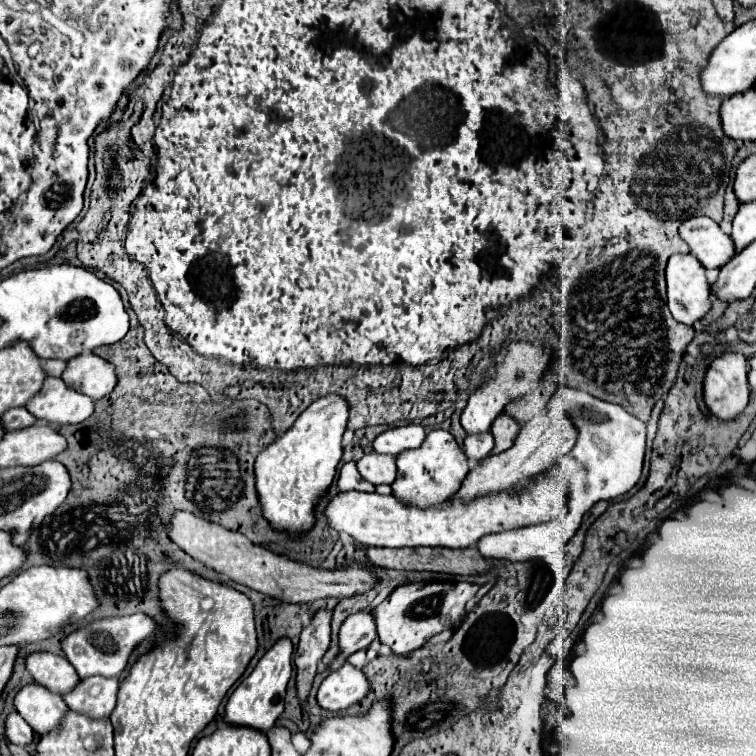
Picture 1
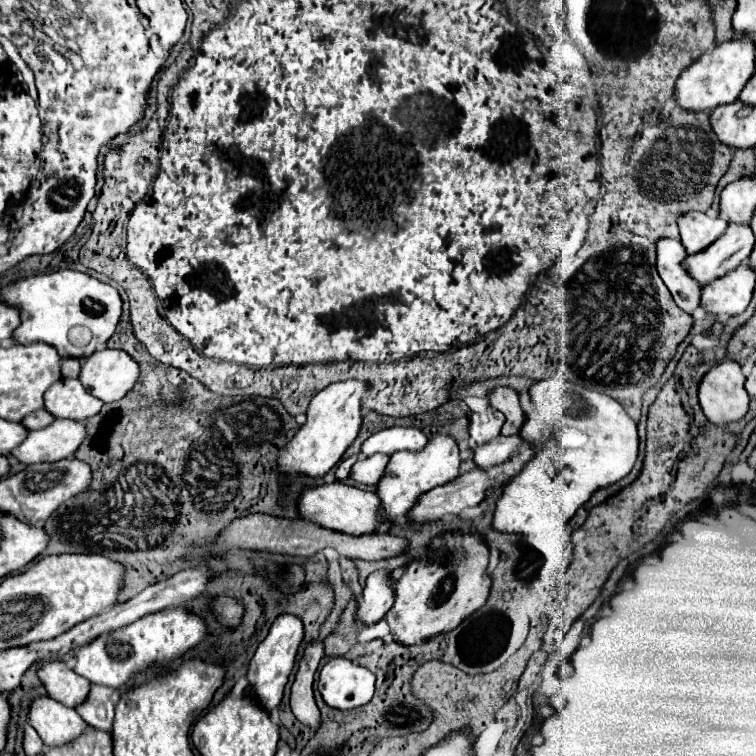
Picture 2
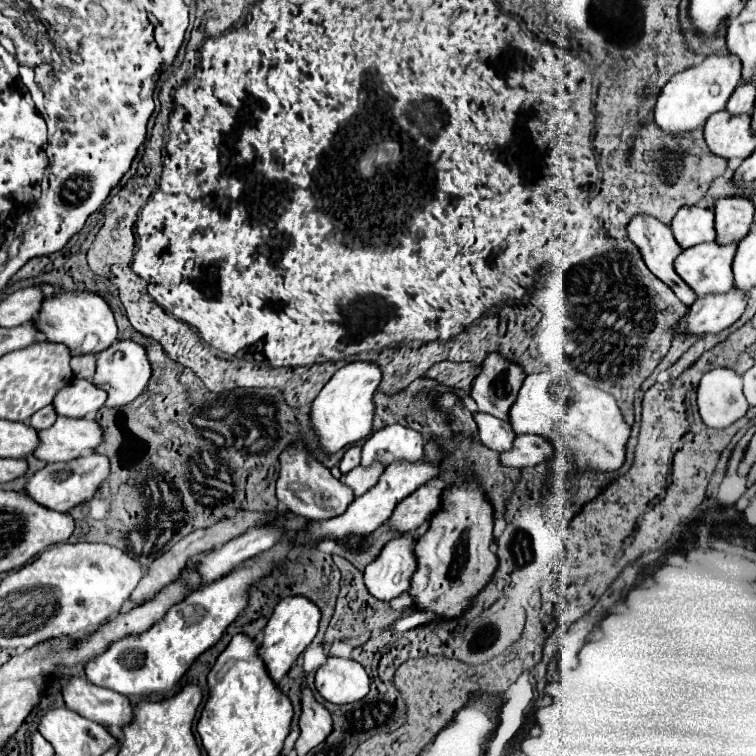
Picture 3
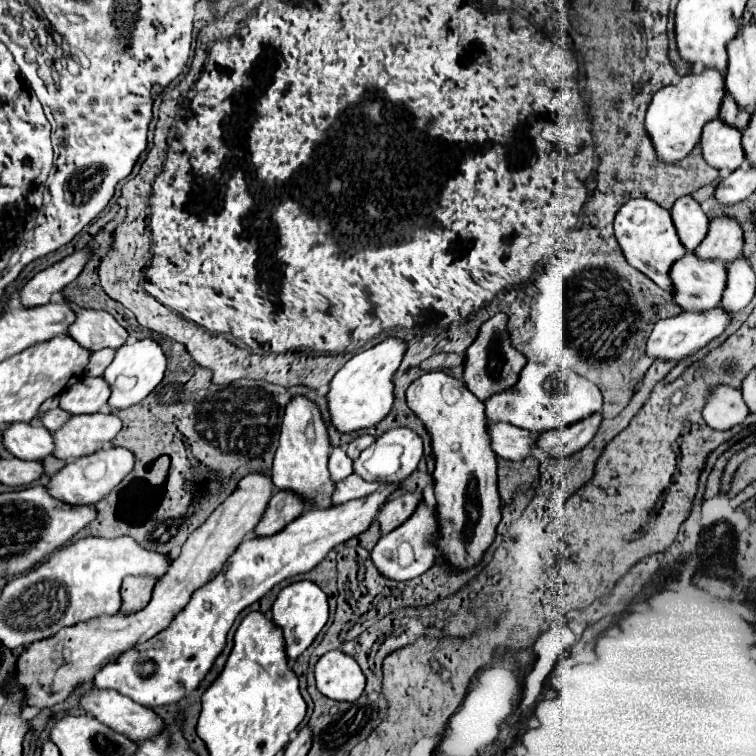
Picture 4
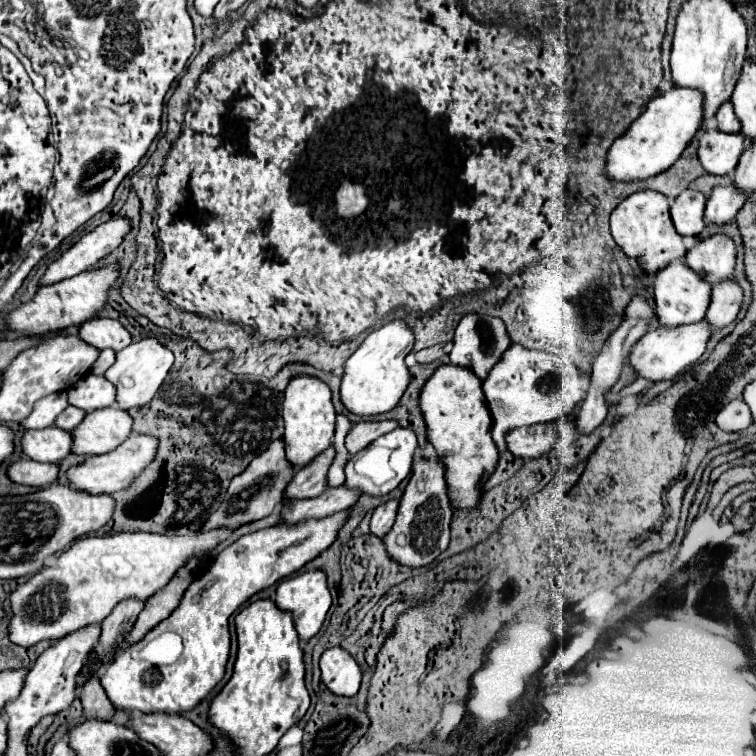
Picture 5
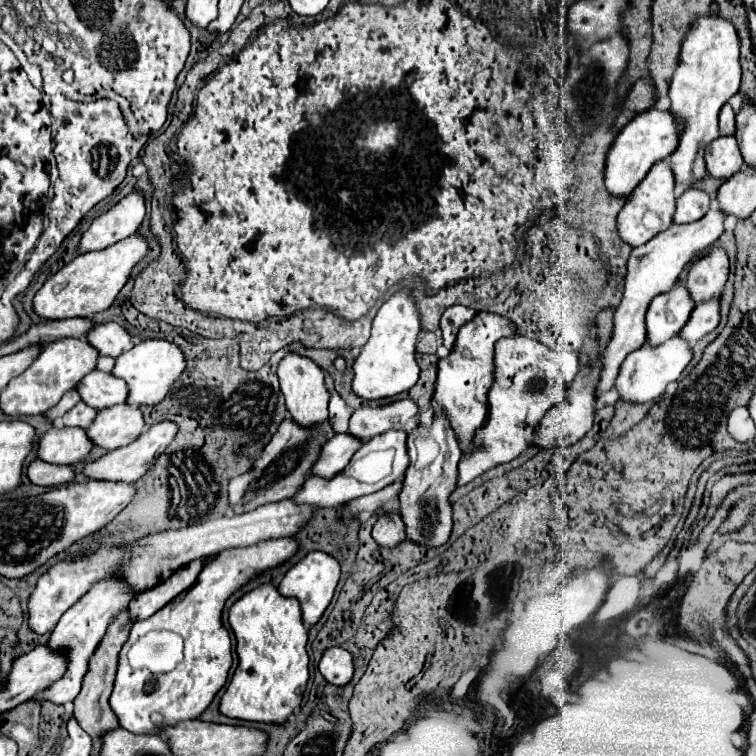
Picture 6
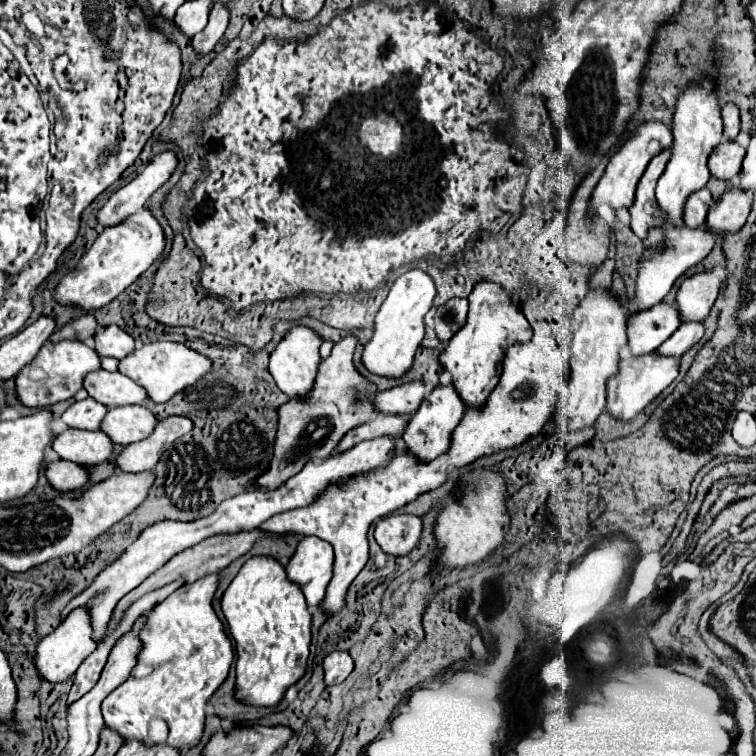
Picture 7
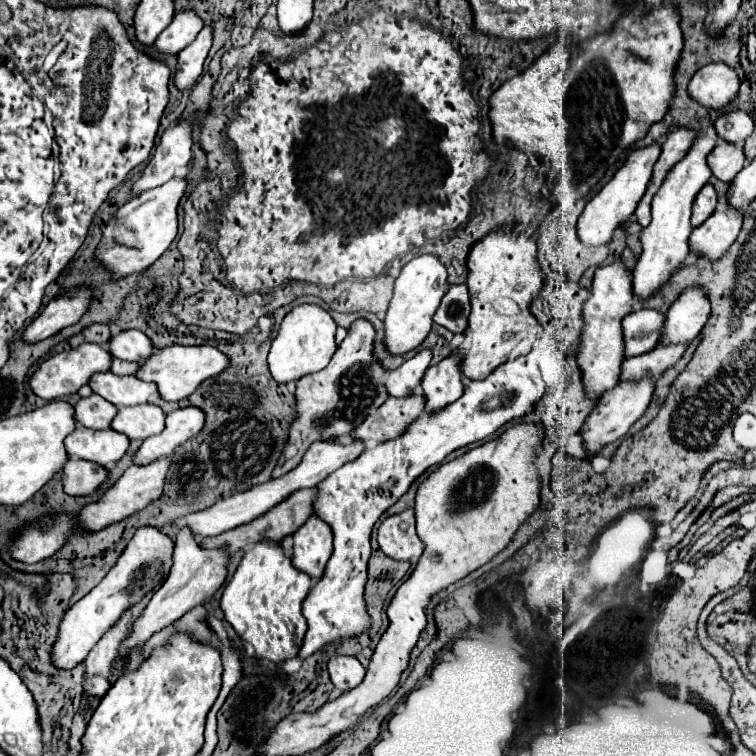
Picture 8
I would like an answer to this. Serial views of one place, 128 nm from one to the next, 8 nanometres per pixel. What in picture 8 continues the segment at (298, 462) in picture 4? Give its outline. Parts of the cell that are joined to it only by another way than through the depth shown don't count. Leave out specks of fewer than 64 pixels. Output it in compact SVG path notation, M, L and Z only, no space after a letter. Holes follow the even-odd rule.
M312 304L296 306L282 320L280 332L276 340L272 342L272 348L268 354L268 366L270 366L272 378L280 384L290 384L290 382L300 380L306 374L322 370L330 362L332 354L336 352L334 334L336 334L336 324L330 312L322 310L320 306L312 306Z

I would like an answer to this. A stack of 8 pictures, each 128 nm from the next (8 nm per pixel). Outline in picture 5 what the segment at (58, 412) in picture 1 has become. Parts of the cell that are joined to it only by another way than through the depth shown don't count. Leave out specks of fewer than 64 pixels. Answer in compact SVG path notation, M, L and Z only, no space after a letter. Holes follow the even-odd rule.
M86 374L68 390L68 402L84 412L106 408L116 402L116 388L104 376Z

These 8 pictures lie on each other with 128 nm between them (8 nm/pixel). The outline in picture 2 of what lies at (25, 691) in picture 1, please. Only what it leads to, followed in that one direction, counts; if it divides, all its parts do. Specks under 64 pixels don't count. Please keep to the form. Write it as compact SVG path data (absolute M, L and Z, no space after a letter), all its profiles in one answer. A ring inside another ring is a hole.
M36 696L28 708L28 722L38 732L46 746L62 746L80 736L88 726L76 710L52 700L50 696Z

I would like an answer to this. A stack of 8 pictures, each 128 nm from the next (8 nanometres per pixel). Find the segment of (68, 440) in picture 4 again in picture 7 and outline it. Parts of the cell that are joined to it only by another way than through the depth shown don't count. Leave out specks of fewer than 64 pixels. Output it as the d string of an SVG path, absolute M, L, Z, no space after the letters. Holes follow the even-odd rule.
M118 406L106 412L100 430L108 434L112 444L126 446L148 438L156 424L156 416L144 406Z

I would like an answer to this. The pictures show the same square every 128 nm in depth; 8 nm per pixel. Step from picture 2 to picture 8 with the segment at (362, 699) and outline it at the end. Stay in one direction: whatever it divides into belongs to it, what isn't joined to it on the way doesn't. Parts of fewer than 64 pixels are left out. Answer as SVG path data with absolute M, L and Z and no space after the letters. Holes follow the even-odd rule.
M332 656L328 660L328 672L330 672L332 684L340 692L346 692L358 686L366 674L364 666L354 656Z

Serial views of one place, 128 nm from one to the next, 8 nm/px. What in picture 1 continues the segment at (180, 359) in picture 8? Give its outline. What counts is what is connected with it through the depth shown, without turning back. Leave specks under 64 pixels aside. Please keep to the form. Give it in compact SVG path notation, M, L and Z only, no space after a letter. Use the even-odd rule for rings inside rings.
M84 352L68 360L62 380L68 384L68 388L86 394L92 400L110 394L118 382L112 364L92 352Z

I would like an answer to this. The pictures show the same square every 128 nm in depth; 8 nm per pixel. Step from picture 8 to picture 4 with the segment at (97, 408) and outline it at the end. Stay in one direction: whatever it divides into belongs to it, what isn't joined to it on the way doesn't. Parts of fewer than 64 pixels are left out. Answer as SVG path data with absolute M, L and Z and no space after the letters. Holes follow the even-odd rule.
M52 408L52 410L46 410L40 414L40 424L50 430L50 432L56 432L56 428L60 428L66 420L70 418L68 412L64 412L62 408Z

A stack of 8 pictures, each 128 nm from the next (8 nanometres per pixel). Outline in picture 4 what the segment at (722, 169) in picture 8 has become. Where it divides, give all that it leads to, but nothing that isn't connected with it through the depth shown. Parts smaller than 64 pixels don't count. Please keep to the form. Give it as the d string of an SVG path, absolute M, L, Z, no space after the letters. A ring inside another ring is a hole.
M720 118L708 122L702 130L700 146L702 154L708 164L714 168L730 168L736 170L744 162L744 148L742 148L742 132L738 128L732 128Z

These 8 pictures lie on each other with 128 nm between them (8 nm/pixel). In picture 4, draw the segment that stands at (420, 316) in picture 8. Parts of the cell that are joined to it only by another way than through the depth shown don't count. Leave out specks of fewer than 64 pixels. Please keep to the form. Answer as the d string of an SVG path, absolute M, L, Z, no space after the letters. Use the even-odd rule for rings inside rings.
M388 338L382 344L364 350L356 356L352 356L332 378L330 390L326 394L328 400L328 412L330 412L330 424L342 432L350 434L356 430L370 428L378 424L392 408L394 402L394 384L392 376L398 370L402 356L404 356L406 344L398 338Z

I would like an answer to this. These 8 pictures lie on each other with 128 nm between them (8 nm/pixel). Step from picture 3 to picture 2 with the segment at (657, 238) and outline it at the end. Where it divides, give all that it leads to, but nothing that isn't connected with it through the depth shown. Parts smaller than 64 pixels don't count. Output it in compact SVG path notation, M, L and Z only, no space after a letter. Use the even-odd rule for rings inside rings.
M660 240L660 242L658 242L658 274L660 274L660 278L664 280L664 284L668 286L668 290L670 290L670 294L672 294L676 306L678 306L680 310L684 310L686 314L692 314L692 312L700 306L700 288L702 288L702 286L696 284L696 280L692 280L692 276L688 276L688 274L684 272L684 266L682 266L684 256L688 256L688 252L686 252L686 248L680 244L680 240Z

